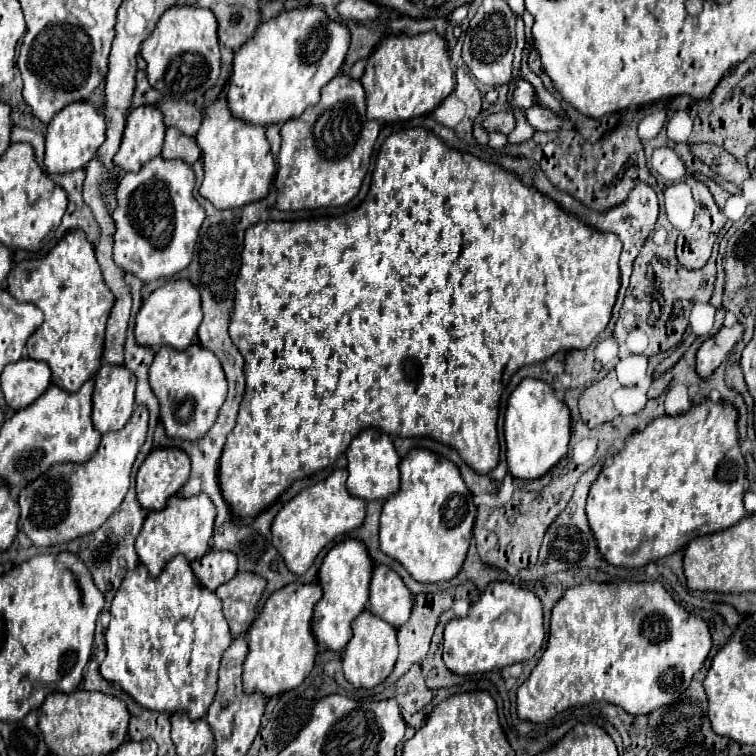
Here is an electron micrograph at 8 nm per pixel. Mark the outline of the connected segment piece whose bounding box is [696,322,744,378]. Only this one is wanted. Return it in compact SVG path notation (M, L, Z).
M734 324L734 326L722 326L718 330L718 334L714 334L712 338L708 338L698 354L696 354L696 366L698 366L698 374L702 378L708 378L724 360L726 356L732 352L732 348L736 346L736 342L742 338L744 328L742 324Z

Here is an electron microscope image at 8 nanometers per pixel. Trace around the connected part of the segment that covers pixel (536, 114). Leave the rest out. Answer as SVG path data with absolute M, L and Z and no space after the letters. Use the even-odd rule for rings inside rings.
M536 106L536 108L528 108L526 112L526 120L530 126L534 126L536 130L552 130L552 128L560 128L562 126L562 120L548 108L542 108L542 106Z

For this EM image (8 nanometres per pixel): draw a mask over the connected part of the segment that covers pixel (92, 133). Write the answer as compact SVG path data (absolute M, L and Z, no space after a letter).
M72 102L68 108L60 110L46 132L46 168L48 172L74 172L86 168L96 150L106 140L106 124L104 116L90 102Z

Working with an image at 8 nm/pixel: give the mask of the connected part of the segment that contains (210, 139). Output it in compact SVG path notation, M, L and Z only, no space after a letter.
M220 96L204 110L204 120L196 134L196 140L202 150L206 172L200 194L216 208L238 208L268 196L276 174L276 162L270 154L264 126L252 126L232 118L226 100Z

